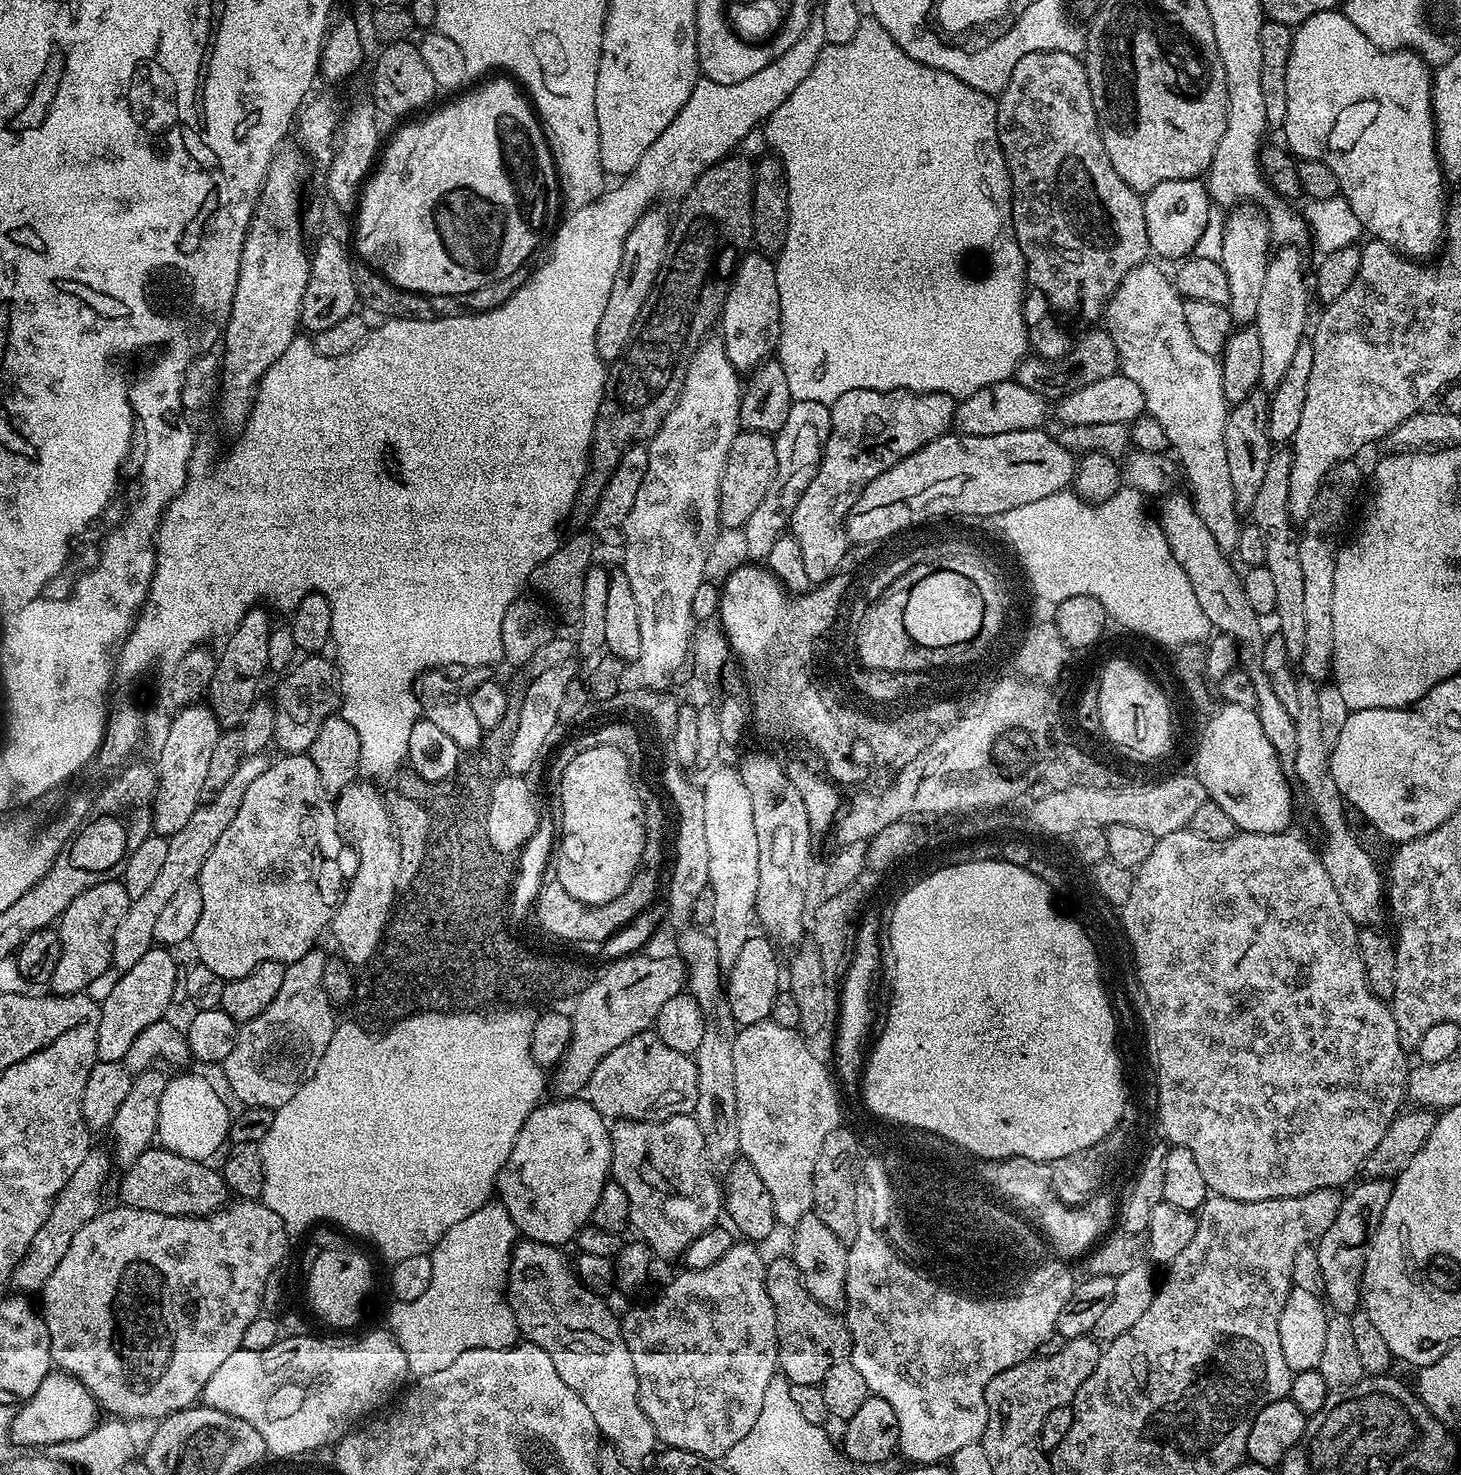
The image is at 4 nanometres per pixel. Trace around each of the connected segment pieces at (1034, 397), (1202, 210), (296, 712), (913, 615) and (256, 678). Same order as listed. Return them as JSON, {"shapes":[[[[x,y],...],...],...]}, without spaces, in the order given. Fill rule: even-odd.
{"shapes":[[[[1014,378],[1011,380],[1003,380],[1002,382],[994,382],[994,386],[982,386],[982,390],[974,390],[974,394],[963,397],[963,399],[957,403],[956,415],[954,417],[955,431],[970,437],[992,437],[994,434],[1010,434],[1014,430],[1030,430],[1031,428],[1040,428],[1041,425],[1043,425],[1043,420],[1046,419],[1047,416],[1050,416],[1050,404],[1048,408],[1048,404],[1044,401],[1044,399],[1046,399],[1045,393],[1030,390],[1026,386],[1019,384],[1019,382]]],[[[1200,178],[1162,182],[1149,190],[1143,197],[1143,202],[1146,238],[1151,255],[1161,256],[1156,257],[1161,261],[1176,260],[1175,262],[1193,255],[1198,246],[1198,238],[1202,238],[1202,230],[1206,230],[1206,222],[1214,206],[1208,195],[1207,183]]],[[[308,654],[304,661],[293,663],[279,677],[280,685],[274,695],[274,730],[272,739],[284,754],[304,754],[318,735],[318,726],[337,711],[342,699],[338,691],[338,672],[324,654]]],[[[932,576],[912,593],[907,627],[924,645],[948,644],[975,632],[980,622],[980,597],[968,581],[960,576]]],[[[253,610],[245,614],[240,623],[227,633],[223,641],[224,649],[216,656],[214,678],[210,678],[206,693],[207,707],[216,715],[221,729],[239,729],[246,718],[247,711],[258,699],[256,687],[260,684],[260,675],[269,671],[267,664],[267,638],[271,634],[274,621],[264,610]]]]}

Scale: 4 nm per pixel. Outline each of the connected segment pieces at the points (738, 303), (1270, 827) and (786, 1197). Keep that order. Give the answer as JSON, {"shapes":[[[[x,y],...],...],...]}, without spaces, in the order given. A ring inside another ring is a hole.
{"shapes":[[[[752,250],[737,264],[724,299],[724,311],[720,313],[718,332],[724,341],[726,358],[741,374],[751,373],[775,353],[780,340],[780,303],[776,265],[771,255]]],[[[1224,704],[1224,708],[1216,715],[1216,720],[1210,721],[1210,727],[1206,737],[1200,737],[1199,743],[1199,763],[1197,768],[1201,771],[1201,781],[1209,786],[1209,791],[1216,796],[1216,801],[1226,810],[1226,814],[1230,814],[1230,818],[1234,818],[1237,829],[1241,832],[1257,832],[1258,834],[1274,834],[1275,832],[1287,832],[1293,827],[1292,825],[1292,788],[1288,785],[1288,776],[1285,765],[1280,763],[1278,754],[1274,750],[1274,746],[1270,746],[1270,738],[1266,738],[1266,734],[1262,731],[1262,722],[1258,722],[1258,714],[1255,708],[1247,709],[1244,706]]],[[[770,1018],[762,1022],[743,1025],[734,1038],[734,1085],[737,1091],[738,1131],[741,1139],[739,1155],[747,1160],[750,1166],[754,1166],[754,1170],[758,1170],[758,1178],[762,1178],[762,1186],[766,1186],[766,1190],[770,1190],[770,1198],[774,1202],[777,1221],[779,1221],[781,1225],[788,1224],[787,1226],[796,1225],[807,1212],[813,1211],[814,1162],[818,1162],[818,1154],[822,1154],[822,1142],[826,1142],[826,1134],[830,1134],[830,1130],[841,1127],[842,1124],[842,1120],[840,1120],[841,1089],[838,1087],[829,1065],[827,1068],[827,1066],[808,1049],[807,1043],[809,1044],[809,1041],[805,1039],[797,1029],[778,1026]]]]}

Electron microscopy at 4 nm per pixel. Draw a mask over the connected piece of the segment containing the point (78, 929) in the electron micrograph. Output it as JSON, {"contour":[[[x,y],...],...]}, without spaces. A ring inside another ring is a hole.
{"contour":[[[119,879],[103,880],[78,894],[70,906],[61,914],[58,931],[62,938],[62,958],[50,981],[50,988],[57,996],[75,996],[83,993],[103,972],[112,968],[114,933],[118,931],[118,922],[131,906],[133,900],[128,897],[123,883]]]}

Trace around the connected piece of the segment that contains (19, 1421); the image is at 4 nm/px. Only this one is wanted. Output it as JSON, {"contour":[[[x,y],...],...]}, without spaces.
{"contour":[[[53,1370],[38,1386],[35,1394],[16,1408],[16,1417],[12,1420],[11,1443],[29,1444],[29,1449],[40,1450],[44,1448],[43,1444],[51,1446],[77,1440],[96,1428],[96,1412],[98,1405],[86,1386],[79,1384],[66,1372]]]}

